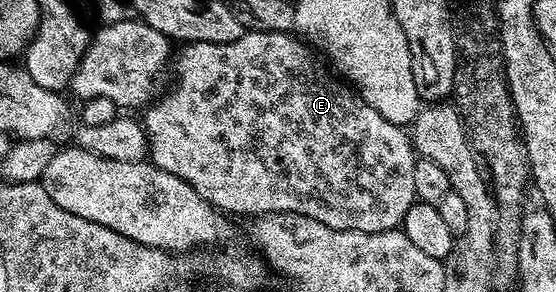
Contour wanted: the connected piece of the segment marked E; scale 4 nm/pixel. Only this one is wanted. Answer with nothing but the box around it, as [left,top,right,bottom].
[143,31,419,233]

